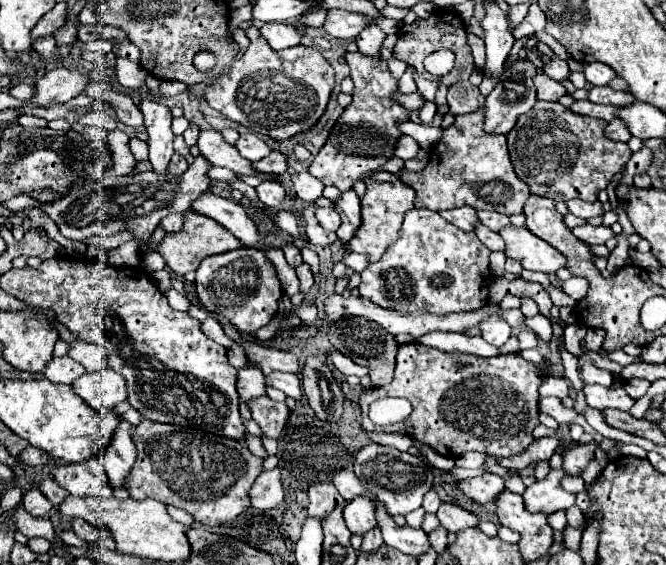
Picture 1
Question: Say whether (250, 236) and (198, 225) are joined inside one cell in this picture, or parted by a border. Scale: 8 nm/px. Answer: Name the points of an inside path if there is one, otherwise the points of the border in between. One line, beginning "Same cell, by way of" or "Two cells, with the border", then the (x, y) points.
Two cells, with the border (190, 209), (194, 213), (202, 214), (221, 224), (223, 228), (229, 230), (241, 242), (242, 247)

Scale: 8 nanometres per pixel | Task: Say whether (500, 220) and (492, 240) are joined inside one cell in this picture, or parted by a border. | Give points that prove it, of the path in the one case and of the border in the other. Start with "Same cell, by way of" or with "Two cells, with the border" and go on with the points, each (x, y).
Two cells, with the border (479, 222), (481, 224), (484, 224), (487, 228), (489, 228), (490, 231), (499, 233)

